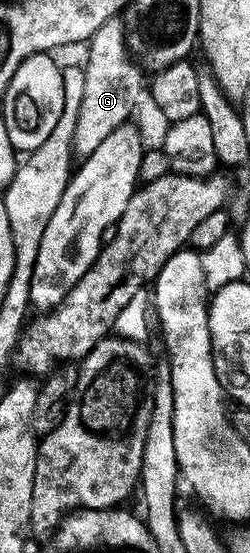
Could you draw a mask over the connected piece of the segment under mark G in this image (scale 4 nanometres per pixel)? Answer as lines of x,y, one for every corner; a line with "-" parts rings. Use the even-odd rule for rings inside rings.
119,18
109,19
92,34
87,44
88,63
83,64
84,88
82,89
82,105
78,105
78,121
74,125
73,152
77,156
86,157
114,133
114,129
125,126
132,115
132,106
140,94
145,94
145,72
139,66
128,63
126,46
126,28

